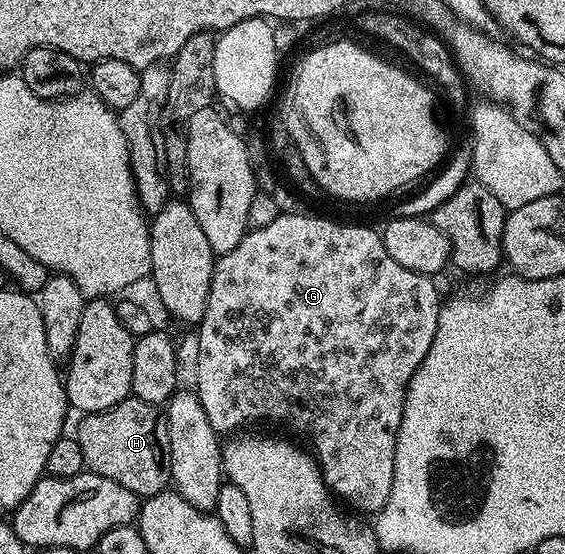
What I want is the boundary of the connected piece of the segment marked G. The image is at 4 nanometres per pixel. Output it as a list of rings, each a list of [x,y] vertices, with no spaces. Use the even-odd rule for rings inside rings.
[[[283,211],[277,219],[273,219],[273,223],[269,223],[269,227],[244,233],[241,243],[237,243],[233,251],[222,254],[216,260],[205,315],[197,326],[199,358],[195,361],[193,389],[198,394],[209,423],[219,435],[231,435],[242,430],[239,429],[242,425],[251,425],[254,421],[291,421],[298,415],[299,408],[315,409],[314,452],[323,477],[327,480],[327,488],[352,510],[360,514],[378,514],[393,491],[395,440],[401,427],[407,388],[417,367],[421,367],[439,326],[441,300],[439,301],[438,287],[431,281],[434,280],[428,274],[409,271],[409,267],[401,267],[401,263],[394,261],[389,256],[389,251],[385,251],[380,230],[370,229],[367,225],[342,225],[327,217],[310,217],[307,213]]]

